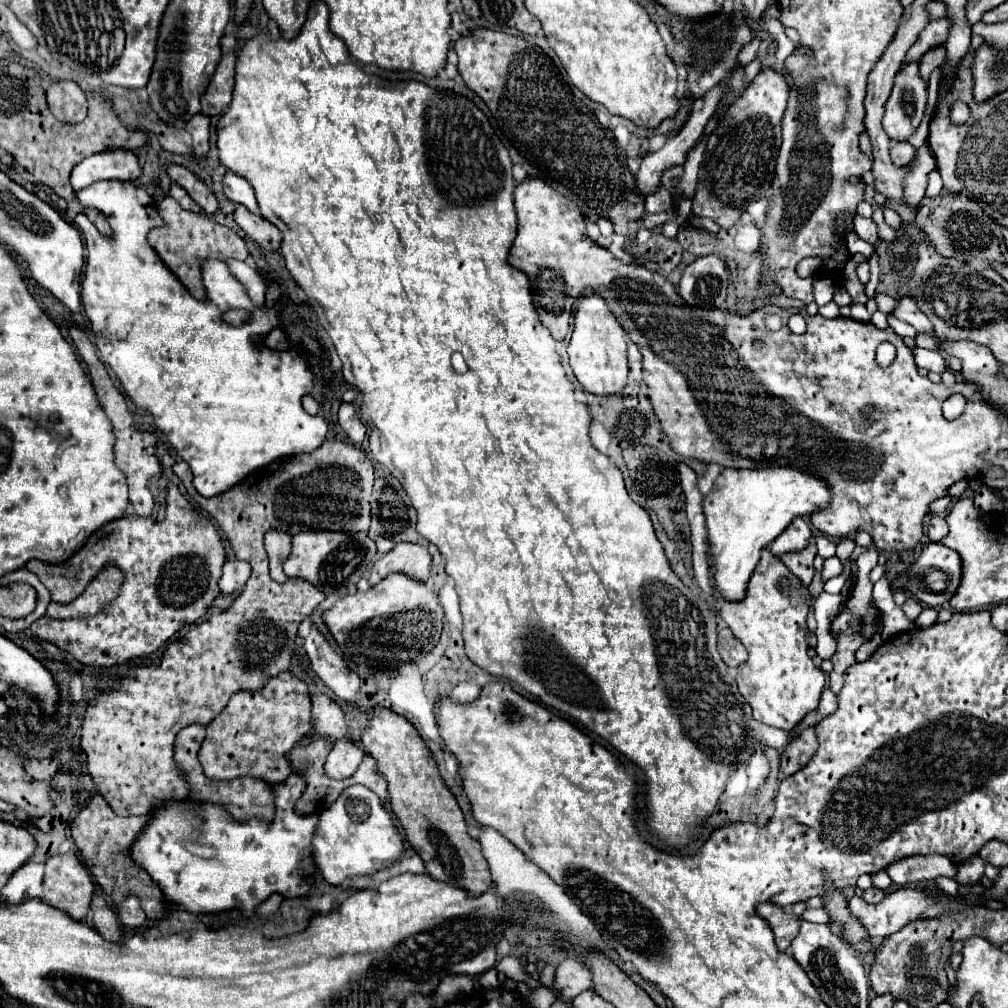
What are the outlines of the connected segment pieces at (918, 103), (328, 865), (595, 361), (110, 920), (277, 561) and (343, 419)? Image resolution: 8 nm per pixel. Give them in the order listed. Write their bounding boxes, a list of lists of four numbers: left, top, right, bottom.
[[883,63,927,141],[313,785,403,885],[569,295,627,397],[91,893,123,941],[265,531,291,583],[339,403,365,445]]

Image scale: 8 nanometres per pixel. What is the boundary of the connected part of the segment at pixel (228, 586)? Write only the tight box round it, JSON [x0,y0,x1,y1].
[219,559,249,593]

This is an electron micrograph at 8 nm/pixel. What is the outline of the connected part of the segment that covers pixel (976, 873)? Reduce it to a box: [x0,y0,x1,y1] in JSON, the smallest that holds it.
[957,855,985,883]

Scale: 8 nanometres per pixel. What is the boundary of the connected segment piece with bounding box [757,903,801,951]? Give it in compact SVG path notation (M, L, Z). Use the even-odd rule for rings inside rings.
M761 903L757 907L757 913L769 923L769 927L773 929L775 933L775 943L777 943L777 949L779 951L785 951L791 941L797 937L797 931L799 931L799 923L801 919L773 903Z

